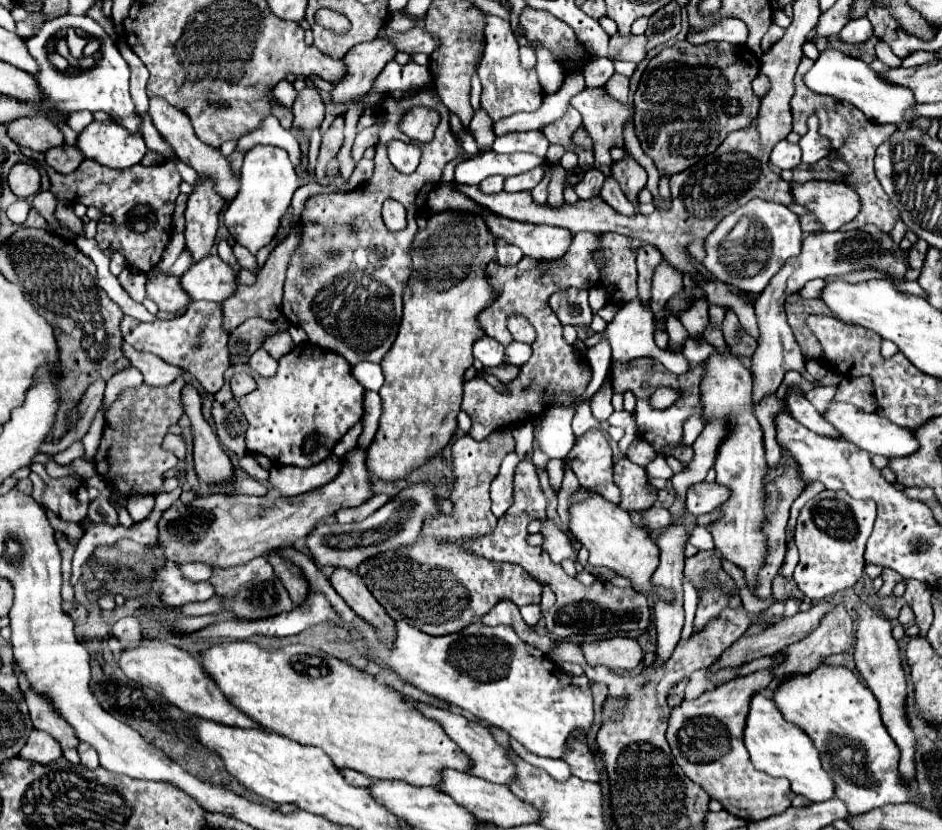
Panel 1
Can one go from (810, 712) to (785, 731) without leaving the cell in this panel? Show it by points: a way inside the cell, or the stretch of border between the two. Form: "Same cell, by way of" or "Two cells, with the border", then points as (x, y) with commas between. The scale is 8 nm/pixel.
Two cells, with the border (772, 700), (777, 705), (777, 708), (780, 708), (785, 720), (788, 720), (791, 724), (796, 724), (809, 736), (815, 748), (819, 751), (819, 756)

